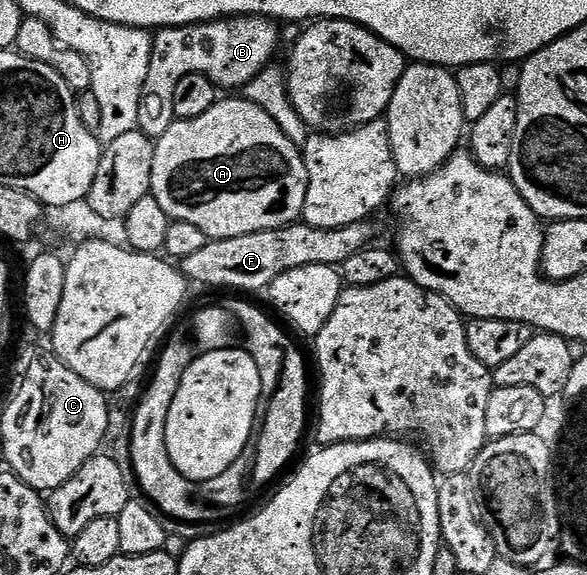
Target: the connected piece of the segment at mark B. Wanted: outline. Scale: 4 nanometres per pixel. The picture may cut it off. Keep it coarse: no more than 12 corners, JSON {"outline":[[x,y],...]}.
{"outline":[[231,16],[160,28],[137,131],[159,135],[176,82],[242,90],[272,64],[275,21]]}

